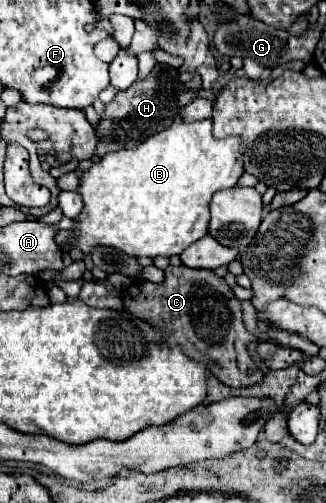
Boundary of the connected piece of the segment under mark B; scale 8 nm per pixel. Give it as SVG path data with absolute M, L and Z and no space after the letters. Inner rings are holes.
M211 120L179 124L173 122L167 130L153 134L137 148L117 150L93 162L79 176L77 194L83 198L83 210L73 220L73 242L69 248L79 248L83 254L91 254L97 246L117 248L129 256L175 256L187 246L207 234L209 224L209 200L217 190L233 188L243 174L243 158L239 152L239 138L217 140L211 134Z

